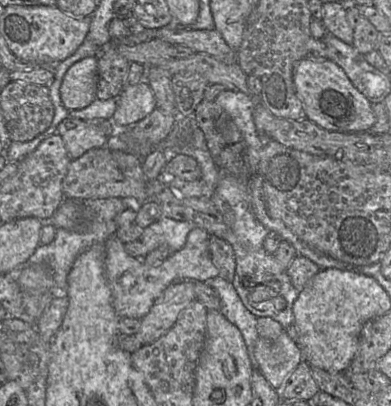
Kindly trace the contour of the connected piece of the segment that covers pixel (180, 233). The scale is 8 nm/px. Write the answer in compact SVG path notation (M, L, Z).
M163 216L143 230L140 240L147 254L161 245L167 245L174 253L184 247L189 233L195 228L197 227L192 222L177 221Z

